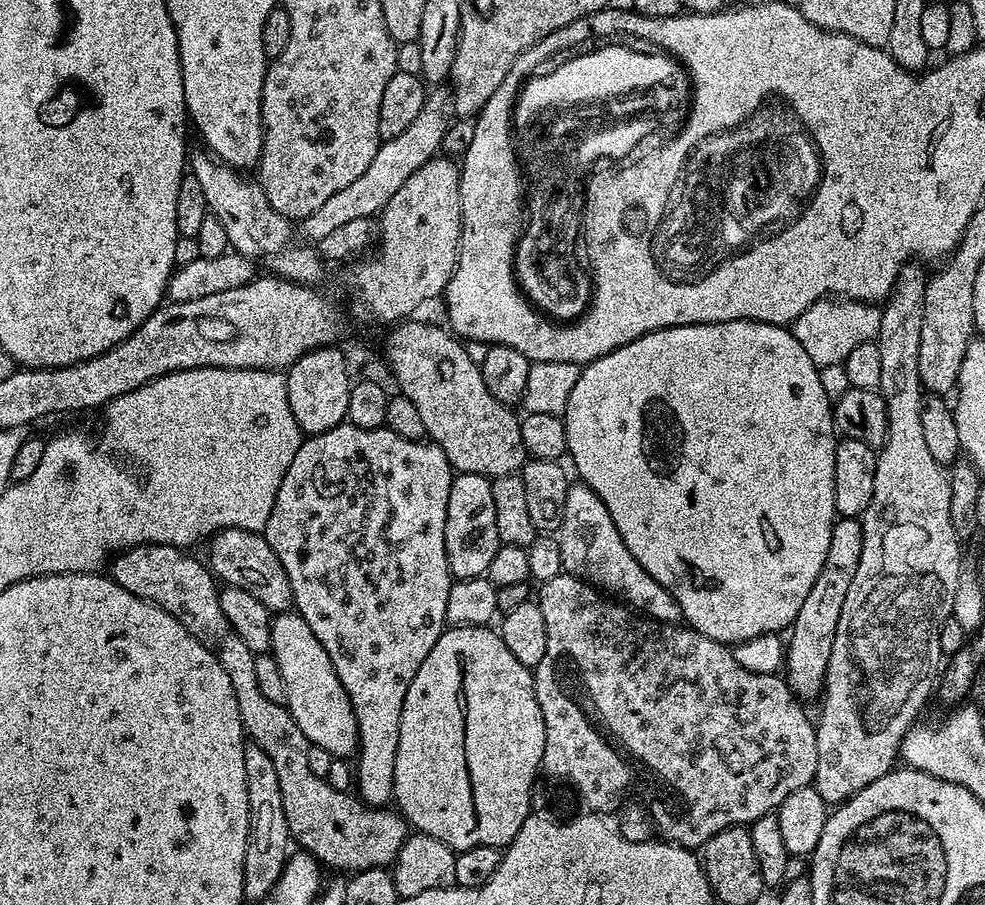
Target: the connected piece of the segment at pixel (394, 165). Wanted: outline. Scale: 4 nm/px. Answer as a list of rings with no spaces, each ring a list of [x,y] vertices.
[[[444,86],[433,87],[424,97],[418,118],[414,118],[414,122],[410,122],[410,126],[406,126],[406,130],[402,130],[398,138],[390,138],[381,143],[378,154],[374,154],[374,162],[366,166],[366,171],[355,182],[350,182],[350,186],[345,186],[343,190],[338,190],[338,194],[326,198],[326,202],[322,202],[322,206],[318,206],[314,214],[299,221],[299,239],[304,242],[319,242],[345,222],[354,222],[354,218],[372,218],[379,214],[406,177],[425,160],[435,157],[441,151],[440,143],[453,116],[451,91]]]

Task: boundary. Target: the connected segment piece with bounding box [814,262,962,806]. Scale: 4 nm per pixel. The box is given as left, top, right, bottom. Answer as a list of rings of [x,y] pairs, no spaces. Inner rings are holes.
[[[909,262],[900,268],[898,278],[894,282],[892,292],[883,301],[880,314],[880,334],[875,341],[878,350],[882,350],[882,382],[878,389],[880,397],[886,402],[886,418],[888,419],[888,433],[883,446],[878,449],[876,457],[876,469],[874,470],[874,498],[870,498],[870,506],[865,510],[862,523],[864,537],[862,538],[862,558],[858,558],[858,570],[854,570],[854,578],[850,582],[850,590],[846,590],[846,602],[842,602],[842,614],[838,618],[838,630],[834,630],[834,642],[830,646],[830,658],[828,669],[824,675],[824,690],[822,701],[824,709],[820,712],[820,720],[816,724],[816,737],[818,738],[818,770],[814,786],[818,794],[822,794],[824,803],[829,806],[842,804],[858,790],[870,786],[870,782],[878,782],[886,773],[897,767],[900,747],[904,736],[917,723],[920,711],[928,700],[928,695],[933,695],[934,685],[938,680],[938,673],[942,668],[942,653],[940,650],[940,628],[951,617],[951,606],[958,585],[960,561],[962,559],[962,542],[954,534],[954,526],[950,526],[950,486],[948,485],[949,473],[930,454],[926,446],[924,432],[922,430],[922,406],[926,395],[918,378],[918,345],[922,339],[922,314],[924,313],[924,295],[928,285],[928,276],[924,272],[925,265],[920,262]]]

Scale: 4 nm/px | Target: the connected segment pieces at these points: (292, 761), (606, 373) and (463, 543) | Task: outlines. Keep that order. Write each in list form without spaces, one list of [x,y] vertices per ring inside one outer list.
[[[139,544],[133,548],[123,549],[119,554],[113,555],[110,560],[110,578],[118,586],[122,586],[122,590],[130,590],[130,594],[134,594],[138,598],[148,600],[151,604],[157,604],[162,610],[166,610],[166,614],[170,614],[174,618],[178,618],[178,622],[182,622],[182,626],[186,626],[186,630],[190,630],[190,634],[194,634],[194,638],[198,638],[198,642],[202,642],[202,646],[211,648],[215,651],[218,662],[222,662],[222,670],[226,670],[226,674],[230,674],[230,686],[234,686],[234,698],[238,698],[238,714],[242,714],[242,722],[244,723],[244,731],[247,739],[254,742],[262,750],[266,750],[266,754],[270,754],[270,762],[274,762],[274,770],[278,773],[278,786],[282,790],[282,810],[286,810],[286,826],[288,827],[288,835],[293,841],[296,840],[301,849],[306,852],[311,852],[321,865],[332,868],[341,868],[344,874],[353,872],[361,872],[367,868],[388,868],[392,861],[395,860],[398,850],[402,850],[402,846],[408,841],[410,835],[410,825],[403,816],[395,811],[387,812],[389,809],[384,806],[369,806],[360,799],[359,795],[352,792],[343,792],[342,790],[334,790],[334,786],[330,786],[327,780],[318,778],[310,771],[306,754],[308,753],[308,739],[306,734],[302,734],[302,730],[298,730],[298,722],[294,722],[294,718],[288,713],[287,707],[278,702],[270,702],[270,698],[266,698],[266,694],[262,694],[262,689],[259,688],[257,680],[254,679],[254,662],[256,661],[257,653],[250,650],[250,646],[246,646],[246,642],[242,642],[242,638],[238,638],[238,634],[234,630],[234,626],[230,626],[230,622],[226,622],[226,614],[222,614],[222,602],[220,601],[220,588],[215,576],[212,575],[207,563],[195,560],[194,557],[188,556],[185,549],[175,548],[169,544]]]
[[[731,320],[717,324],[683,324],[677,328],[660,328],[657,332],[647,332],[642,338],[638,338],[621,348],[616,348],[610,354],[599,356],[592,363],[581,367],[580,377],[578,382],[574,382],[574,390],[570,390],[570,398],[566,402],[562,415],[566,426],[567,455],[570,460],[572,456],[572,464],[576,467],[577,474],[580,475],[577,477],[587,484],[590,490],[594,490],[594,494],[598,494],[598,498],[602,498],[602,502],[606,506],[606,510],[610,510],[610,518],[614,518],[614,526],[618,530],[618,534],[622,534],[622,542],[626,542],[630,554],[634,554],[634,558],[638,558],[642,570],[646,570],[646,574],[650,574],[650,578],[654,578],[654,582],[663,586],[674,598],[674,602],[678,602],[680,615],[687,627],[694,629],[698,634],[706,634],[706,638],[714,638],[714,642],[719,644],[735,646],[748,639],[758,638],[759,635],[780,634],[783,633],[783,628],[784,631],[791,629],[792,623],[798,618],[798,610],[802,610],[802,602],[806,602],[818,574],[822,574],[822,562],[826,562],[826,550],[830,550],[832,525],[838,519],[834,506],[834,454],[838,443],[838,433],[836,423],[832,420],[833,407],[833,401],[828,398],[822,388],[819,368],[810,358],[810,354],[806,354],[806,350],[802,350],[802,342],[798,342],[798,338],[794,338],[794,334],[787,327],[779,324],[763,324],[757,320]]]
[[[462,472],[452,477],[450,502],[446,506],[446,558],[456,580],[484,576],[499,550],[498,522],[494,522],[494,490],[486,476]]]

